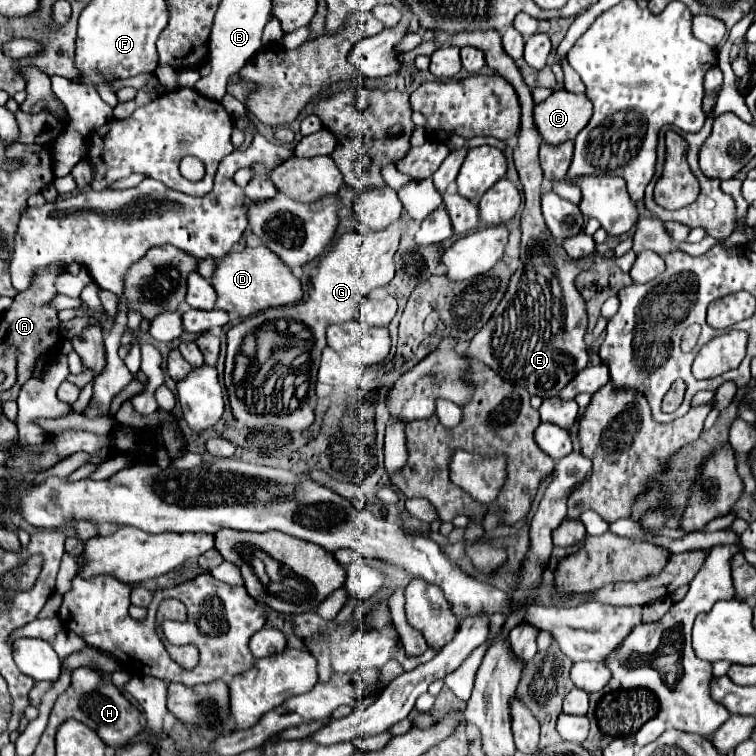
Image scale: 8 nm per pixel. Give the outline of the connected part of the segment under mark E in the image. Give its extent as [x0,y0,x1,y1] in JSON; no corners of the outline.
[415,29,589,399]

